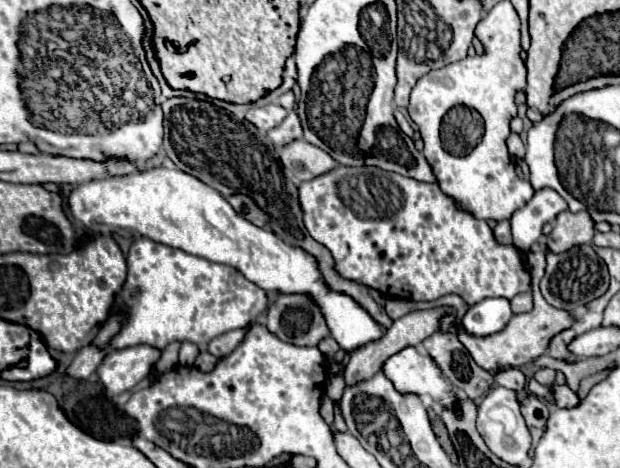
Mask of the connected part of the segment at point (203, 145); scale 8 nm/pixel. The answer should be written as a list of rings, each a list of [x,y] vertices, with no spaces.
[[[197,94],[167,98],[163,102],[163,112],[165,112],[163,150],[179,170],[199,178],[201,182],[209,184],[223,196],[245,194],[253,198],[253,202],[263,212],[269,212],[271,216],[269,228],[281,240],[285,240],[291,246],[301,246],[303,250],[307,250],[319,260],[319,270],[323,272],[327,284],[333,290],[355,298],[383,328],[391,326],[393,320],[385,312],[385,296],[359,282],[351,282],[343,278],[335,270],[335,260],[331,258],[331,252],[307,234],[307,228],[303,226],[303,212],[299,206],[297,180],[293,178],[291,172],[283,170],[283,164],[279,162],[279,154],[269,138],[261,136],[251,122],[233,120],[231,112],[217,108],[213,102],[203,100]]]

